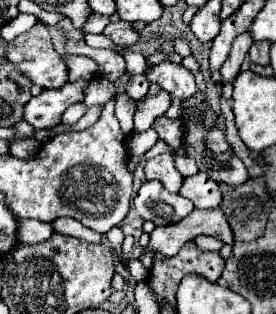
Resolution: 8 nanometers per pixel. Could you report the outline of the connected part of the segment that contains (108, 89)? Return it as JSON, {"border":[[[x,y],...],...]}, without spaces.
{"border":[[[94,77],[86,89],[86,105],[106,105],[114,97],[114,85],[104,77]]]}

